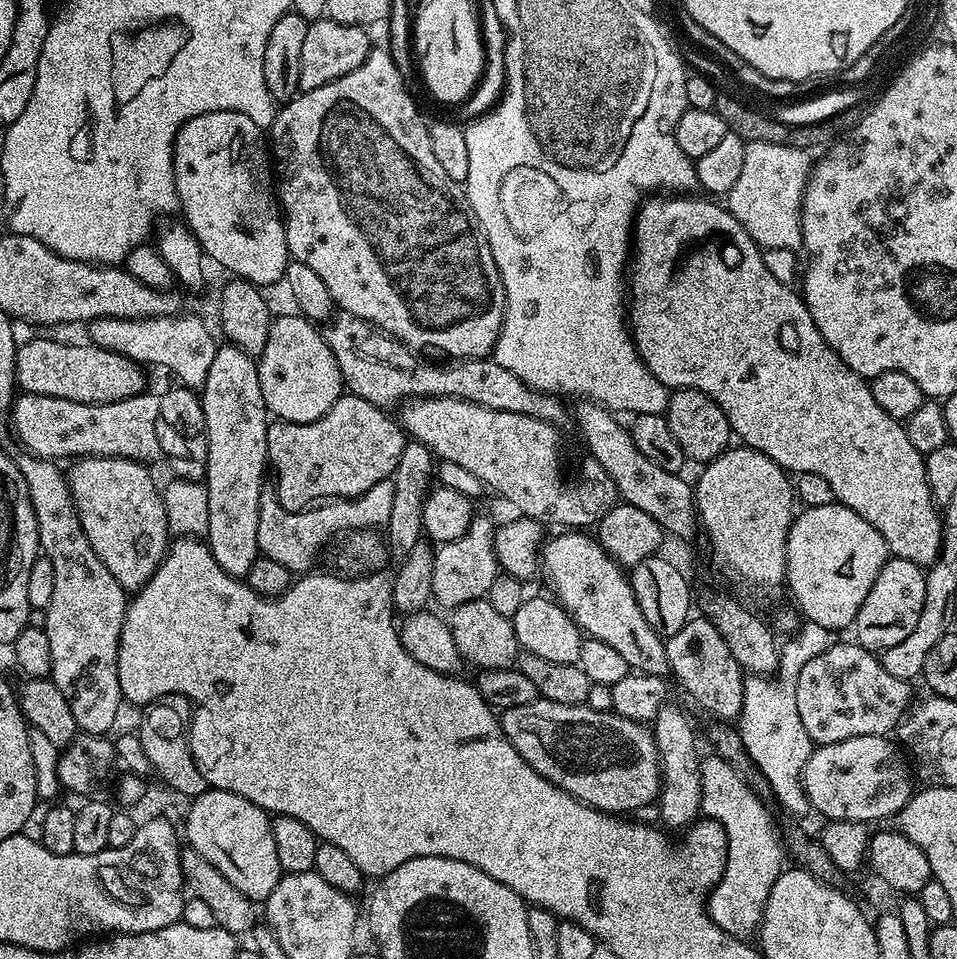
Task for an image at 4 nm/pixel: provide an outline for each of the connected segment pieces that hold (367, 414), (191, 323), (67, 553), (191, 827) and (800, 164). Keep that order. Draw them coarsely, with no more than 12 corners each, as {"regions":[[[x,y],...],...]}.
{"regions":[[[345,394],[268,426],[287,512],[385,483],[406,433]],[[196,316],[95,321],[91,343],[204,385],[218,340]],[[17,455],[54,566],[50,679],[77,729],[122,705],[126,593],[57,461]],[[213,788],[191,801],[187,843],[242,894],[281,878],[269,813]],[[746,142],[726,206],[763,249],[802,245],[807,149]]]}

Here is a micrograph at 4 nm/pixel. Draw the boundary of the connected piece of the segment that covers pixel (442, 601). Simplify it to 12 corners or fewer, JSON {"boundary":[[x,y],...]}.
{"boundary":[[494,524],[435,549],[432,600],[451,610],[481,599],[498,575]]}

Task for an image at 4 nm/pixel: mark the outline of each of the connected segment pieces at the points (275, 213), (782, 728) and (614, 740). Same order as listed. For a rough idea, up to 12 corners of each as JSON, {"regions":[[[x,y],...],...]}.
{"regions":[[[190,118],[172,143],[183,223],[254,285],[290,257],[265,133]],[[804,622],[774,678],[745,679],[738,731],[790,811],[814,743],[799,718],[802,666],[837,643]],[[538,698],[499,713],[542,778],[632,814],[660,795],[647,723]]]}

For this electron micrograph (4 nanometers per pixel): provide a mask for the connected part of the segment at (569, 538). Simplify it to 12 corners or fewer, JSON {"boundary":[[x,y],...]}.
{"boundary":[[595,535],[541,547],[547,591],[633,671],[669,677],[629,573]]}

